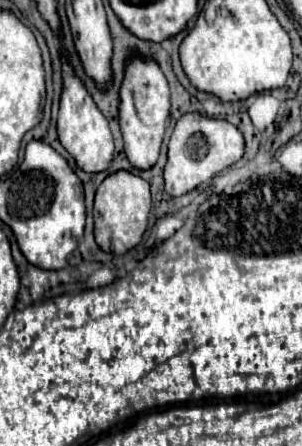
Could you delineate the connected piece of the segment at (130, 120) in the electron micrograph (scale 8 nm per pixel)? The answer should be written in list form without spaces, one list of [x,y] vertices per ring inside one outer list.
[[[133,59],[125,69],[125,79],[121,85],[121,105],[119,121],[125,141],[125,155],[135,169],[147,171],[157,163],[159,149],[165,135],[165,123],[169,119],[169,85],[155,61]]]

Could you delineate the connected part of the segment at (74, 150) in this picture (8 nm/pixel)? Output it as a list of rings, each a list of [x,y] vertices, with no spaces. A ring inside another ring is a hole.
[[[63,61],[63,95],[61,95],[61,107],[59,107],[59,141],[69,151],[69,155],[75,159],[77,167],[85,173],[101,173],[111,167],[113,163],[113,137],[107,125],[107,119],[101,115],[97,105],[93,103],[91,95],[85,91],[83,83],[73,75],[73,69]]]

